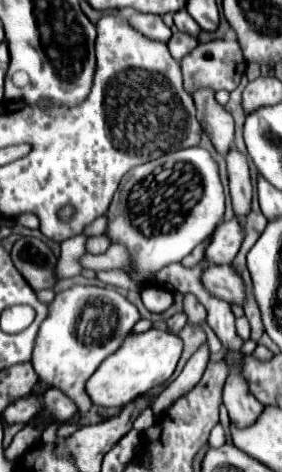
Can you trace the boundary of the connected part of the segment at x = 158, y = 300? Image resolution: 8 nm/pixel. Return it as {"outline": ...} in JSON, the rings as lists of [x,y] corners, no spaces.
{"outline":[[[147,286],[143,292],[141,292],[141,298],[143,298],[143,304],[149,312],[165,312],[167,308],[173,306],[173,294],[161,286]]]}

